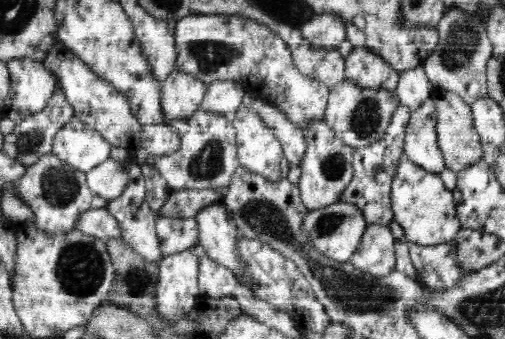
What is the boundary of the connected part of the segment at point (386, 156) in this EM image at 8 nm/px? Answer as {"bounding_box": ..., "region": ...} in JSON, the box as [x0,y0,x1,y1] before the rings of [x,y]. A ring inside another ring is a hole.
{"bounding_box":[339,105,411,227],"region":[[[398,105],[392,115],[385,133],[367,147],[360,147],[353,153],[353,176],[342,190],[339,201],[356,206],[364,215],[365,221],[372,225],[389,227],[393,221],[391,209],[391,185],[396,175],[397,162],[404,156],[405,130],[411,117],[411,110]]]}

